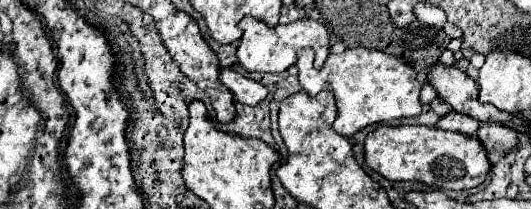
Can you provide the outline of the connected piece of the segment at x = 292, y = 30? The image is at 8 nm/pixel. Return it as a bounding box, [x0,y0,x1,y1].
[237,16,329,72]

